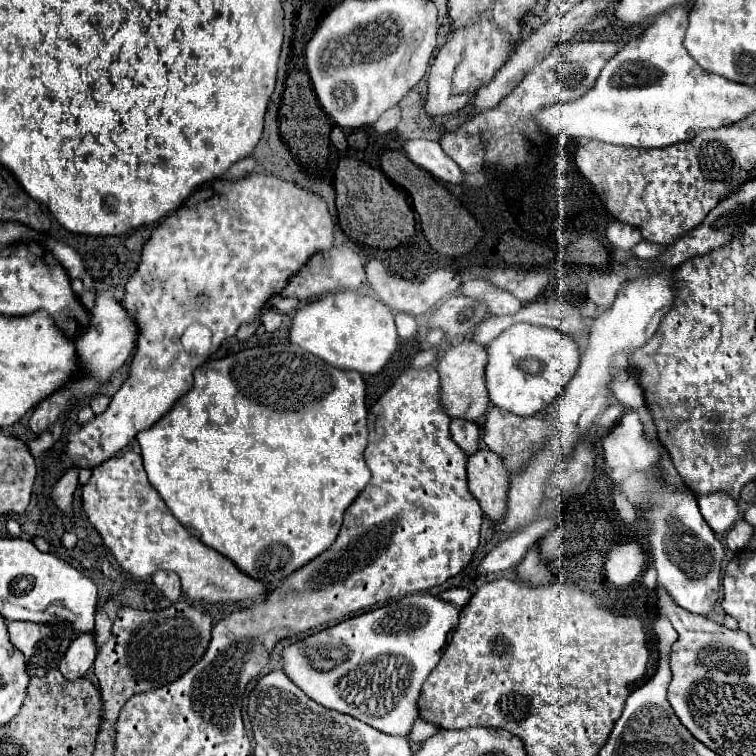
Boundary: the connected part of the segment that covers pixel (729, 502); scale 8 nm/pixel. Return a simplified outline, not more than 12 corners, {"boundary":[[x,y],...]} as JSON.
{"boundary":[[728,494],[698,498],[700,512],[716,534],[724,534],[740,518]]}

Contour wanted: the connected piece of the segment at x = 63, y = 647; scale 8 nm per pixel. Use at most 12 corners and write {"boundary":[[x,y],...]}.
{"boundary":[[8,622],[26,672],[54,670],[74,640],[72,630]]}

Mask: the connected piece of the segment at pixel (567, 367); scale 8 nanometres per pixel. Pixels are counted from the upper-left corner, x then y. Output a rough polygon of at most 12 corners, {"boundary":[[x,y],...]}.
{"boundary":[[512,324],[488,346],[486,390],[518,416],[546,410],[578,370],[556,328]]}

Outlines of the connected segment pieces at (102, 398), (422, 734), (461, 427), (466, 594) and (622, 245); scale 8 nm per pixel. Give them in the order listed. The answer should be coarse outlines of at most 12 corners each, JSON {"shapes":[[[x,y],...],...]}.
{"shapes":[[[96,394],[90,400],[94,414],[102,414],[110,404],[106,394]],[[418,718],[408,740],[422,744],[434,736],[438,726]],[[450,422],[452,440],[466,456],[478,450],[480,430],[472,422]],[[450,588],[440,594],[442,600],[466,606],[470,600],[468,588]],[[612,222],[606,230],[612,246],[632,250],[640,230],[624,222]]]}

